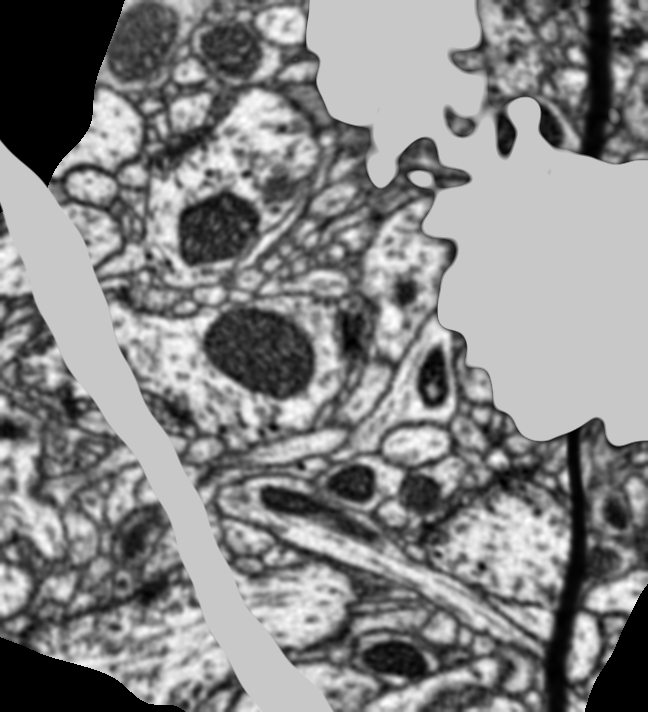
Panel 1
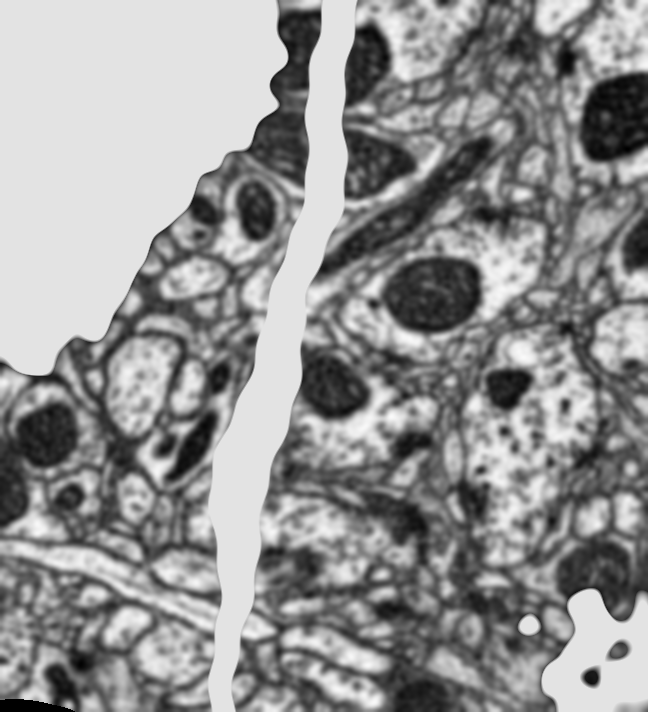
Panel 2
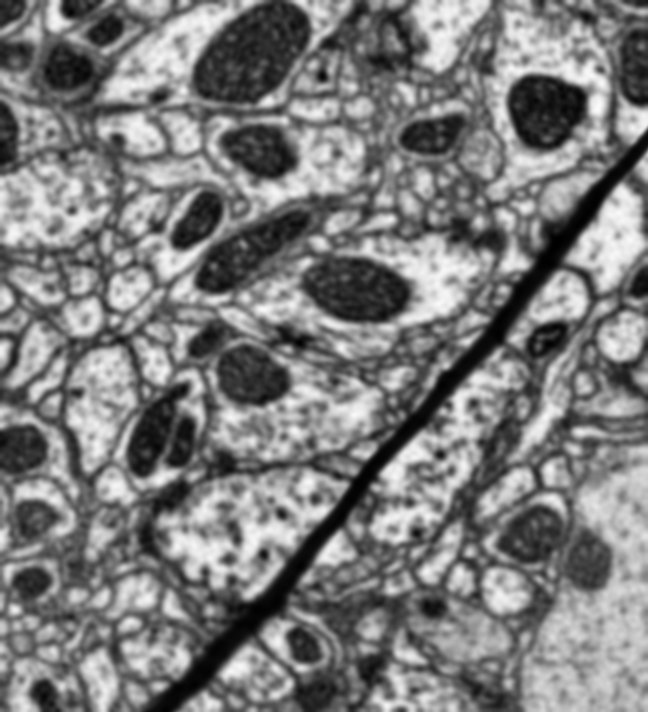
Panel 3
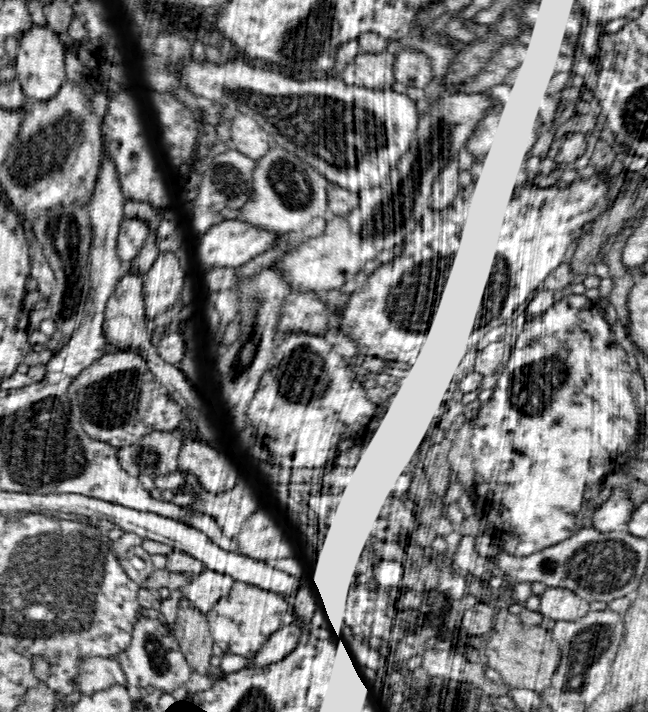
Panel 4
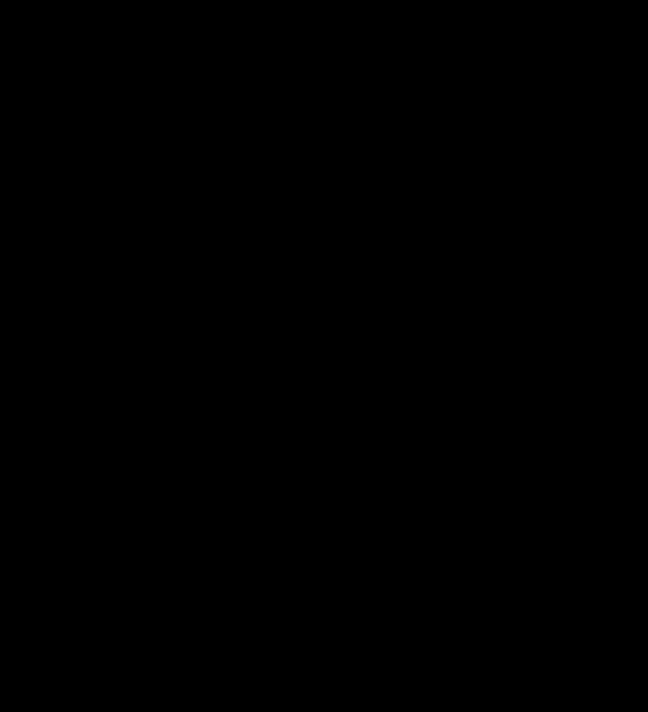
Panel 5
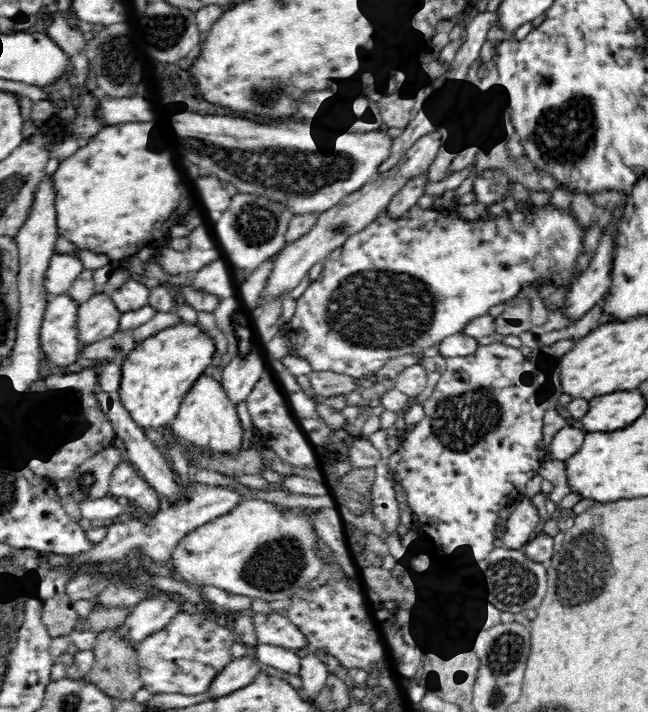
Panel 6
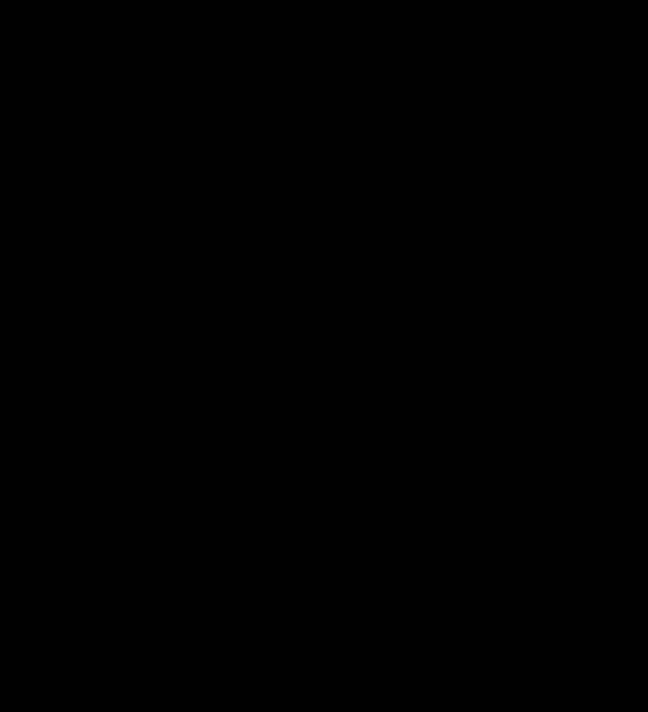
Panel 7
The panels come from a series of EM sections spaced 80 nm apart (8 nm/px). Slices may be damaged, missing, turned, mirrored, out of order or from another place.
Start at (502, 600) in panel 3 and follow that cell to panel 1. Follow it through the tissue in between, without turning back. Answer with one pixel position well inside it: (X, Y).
(283, 23)

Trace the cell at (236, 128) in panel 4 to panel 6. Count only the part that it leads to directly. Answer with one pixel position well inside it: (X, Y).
(209, 191)

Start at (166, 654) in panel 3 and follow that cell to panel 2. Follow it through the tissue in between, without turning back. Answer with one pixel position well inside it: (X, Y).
(178, 654)

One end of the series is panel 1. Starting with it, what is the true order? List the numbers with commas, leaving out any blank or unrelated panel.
1, 6, 4, 2, 3

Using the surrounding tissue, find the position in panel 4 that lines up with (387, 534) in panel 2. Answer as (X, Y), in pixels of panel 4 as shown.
(389, 535)

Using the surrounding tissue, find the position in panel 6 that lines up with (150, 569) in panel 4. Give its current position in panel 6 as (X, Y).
(68, 618)

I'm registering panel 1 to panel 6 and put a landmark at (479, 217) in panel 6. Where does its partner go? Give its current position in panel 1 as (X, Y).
(151, 391)

